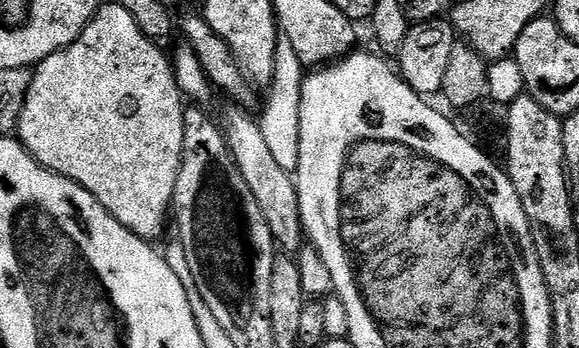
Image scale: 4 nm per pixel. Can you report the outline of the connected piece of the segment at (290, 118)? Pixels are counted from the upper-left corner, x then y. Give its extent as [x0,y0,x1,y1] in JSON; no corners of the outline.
[259,34,306,173]

